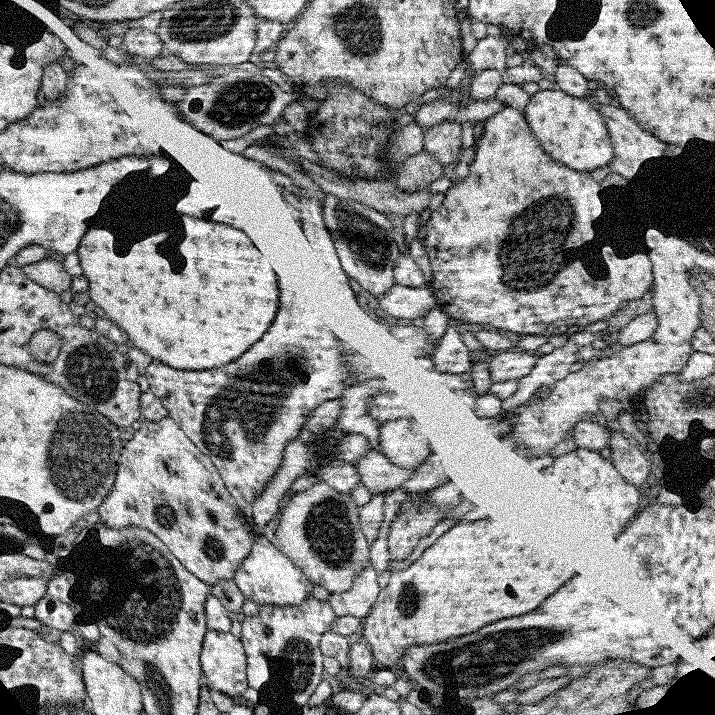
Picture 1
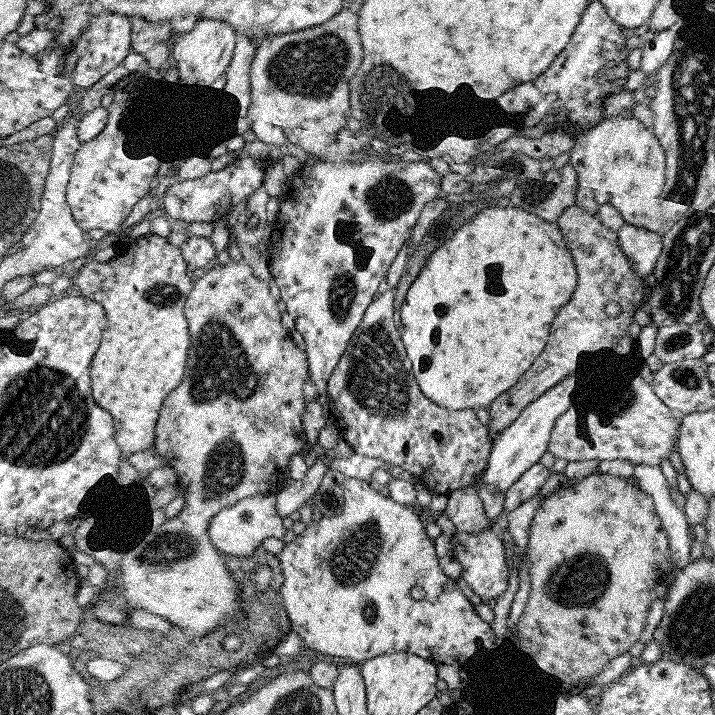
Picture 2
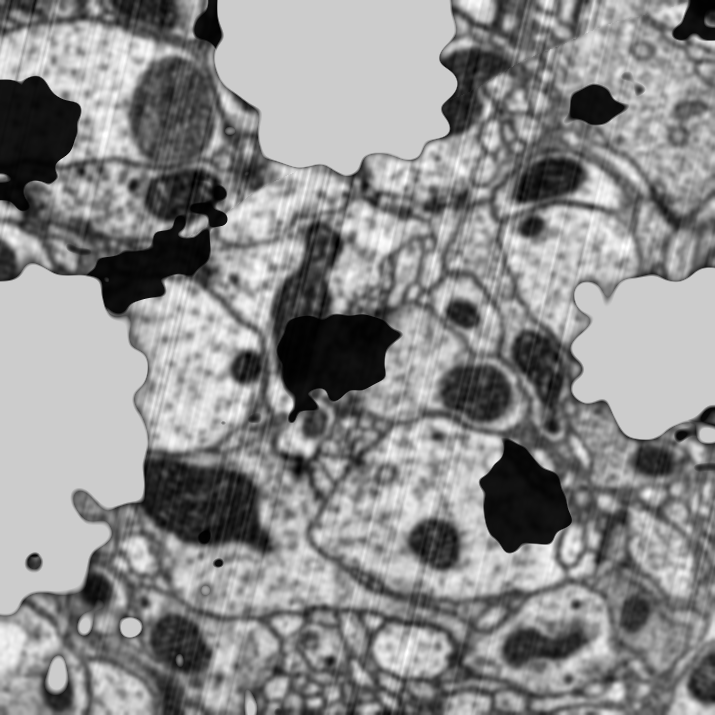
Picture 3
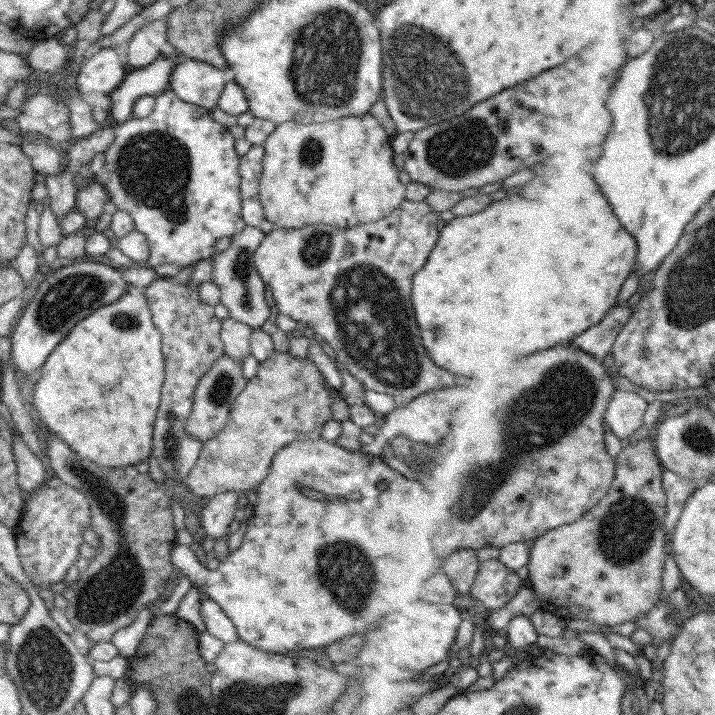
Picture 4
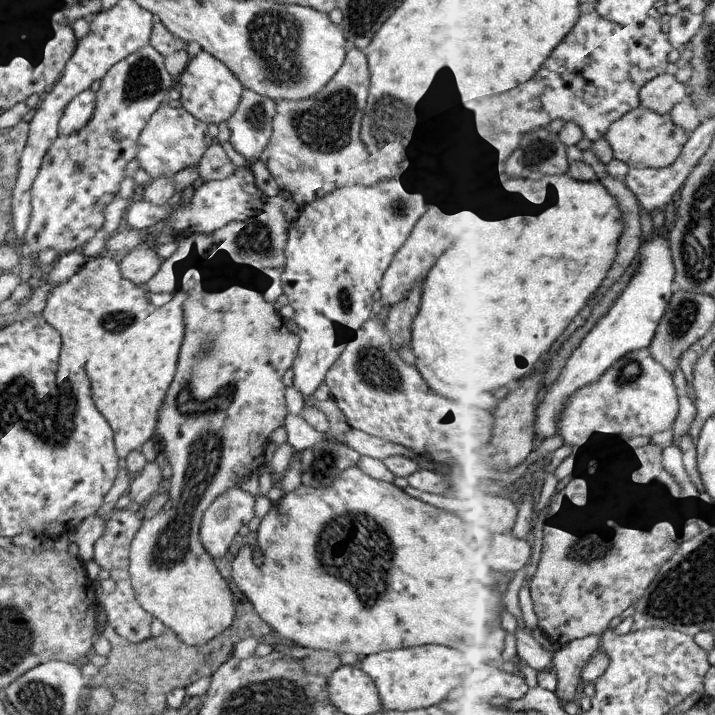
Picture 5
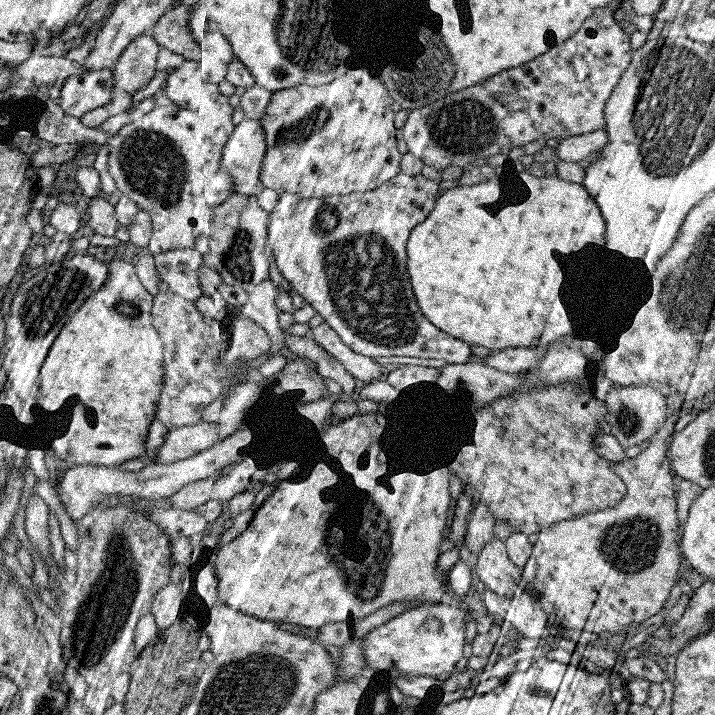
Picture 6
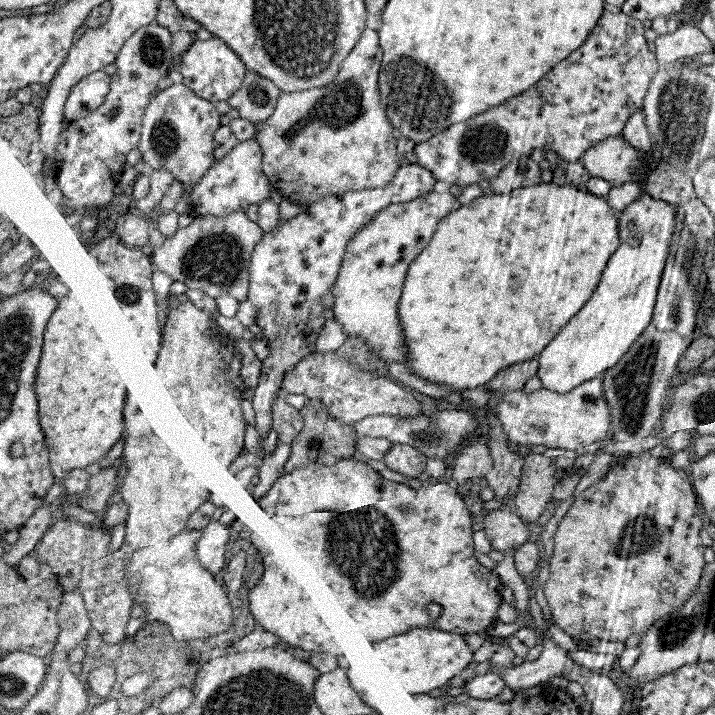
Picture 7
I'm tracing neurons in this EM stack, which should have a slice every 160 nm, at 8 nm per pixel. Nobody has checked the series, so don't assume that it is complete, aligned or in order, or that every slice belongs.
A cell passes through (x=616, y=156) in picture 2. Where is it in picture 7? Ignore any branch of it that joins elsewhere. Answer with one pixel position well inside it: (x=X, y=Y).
(x=614, y=159)

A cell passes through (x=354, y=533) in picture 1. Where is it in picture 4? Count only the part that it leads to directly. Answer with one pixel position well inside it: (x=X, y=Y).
(x=235, y=270)

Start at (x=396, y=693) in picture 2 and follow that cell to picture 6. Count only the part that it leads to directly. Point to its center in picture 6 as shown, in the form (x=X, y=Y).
(x=427, y=644)

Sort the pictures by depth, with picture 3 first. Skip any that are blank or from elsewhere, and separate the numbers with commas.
3, 4, 6, 1, 7, 5, 2

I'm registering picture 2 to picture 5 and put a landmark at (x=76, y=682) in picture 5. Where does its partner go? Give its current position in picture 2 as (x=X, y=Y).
(x=47, y=665)

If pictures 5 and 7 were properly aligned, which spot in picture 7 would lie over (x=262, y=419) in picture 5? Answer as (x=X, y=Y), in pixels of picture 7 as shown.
(x=242, y=433)

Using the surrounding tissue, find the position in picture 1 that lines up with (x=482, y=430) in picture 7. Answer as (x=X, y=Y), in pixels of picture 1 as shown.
(x=341, y=206)

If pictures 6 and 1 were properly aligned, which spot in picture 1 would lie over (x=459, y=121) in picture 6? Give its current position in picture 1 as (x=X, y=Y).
(x=90, y=386)

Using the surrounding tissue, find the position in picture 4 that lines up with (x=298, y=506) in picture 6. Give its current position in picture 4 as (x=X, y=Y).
(x=283, y=533)

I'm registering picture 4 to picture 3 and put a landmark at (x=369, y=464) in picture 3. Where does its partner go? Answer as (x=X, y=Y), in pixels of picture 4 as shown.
(x=370, y=469)

